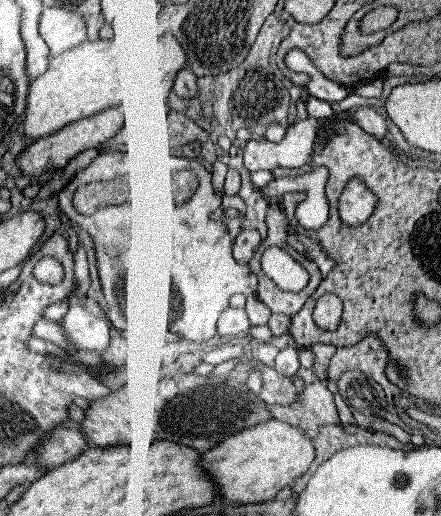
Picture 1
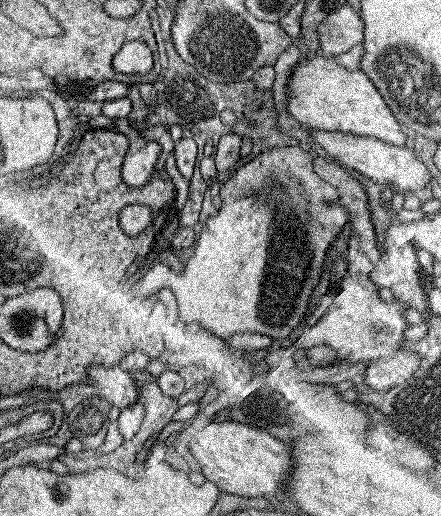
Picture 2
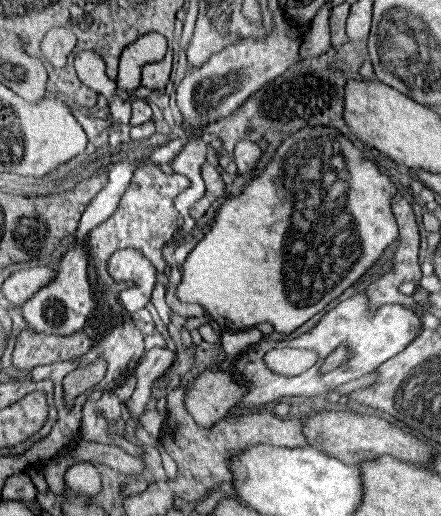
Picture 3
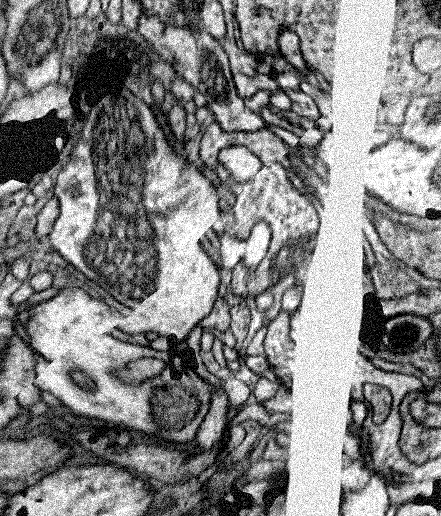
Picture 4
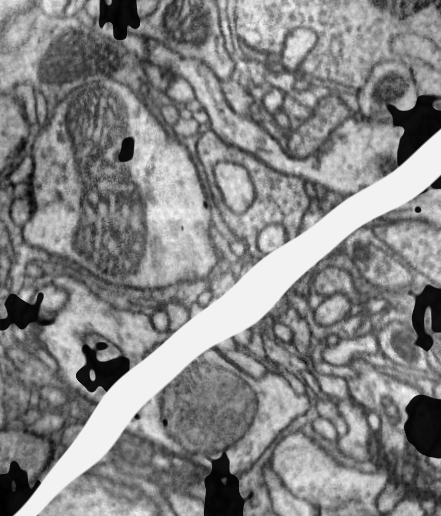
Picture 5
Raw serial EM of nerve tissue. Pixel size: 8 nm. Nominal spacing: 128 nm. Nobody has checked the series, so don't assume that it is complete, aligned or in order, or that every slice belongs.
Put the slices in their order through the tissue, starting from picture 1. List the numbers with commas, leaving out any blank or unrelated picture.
1, 2, 3, 4, 5

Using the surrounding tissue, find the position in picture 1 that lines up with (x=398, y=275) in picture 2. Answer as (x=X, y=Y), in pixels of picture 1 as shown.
(x=31, y=293)

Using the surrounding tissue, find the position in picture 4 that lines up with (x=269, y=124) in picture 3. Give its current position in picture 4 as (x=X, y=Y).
(x=158, y=87)

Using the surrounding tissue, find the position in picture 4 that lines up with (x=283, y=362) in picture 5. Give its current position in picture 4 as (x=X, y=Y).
(x=231, y=357)

